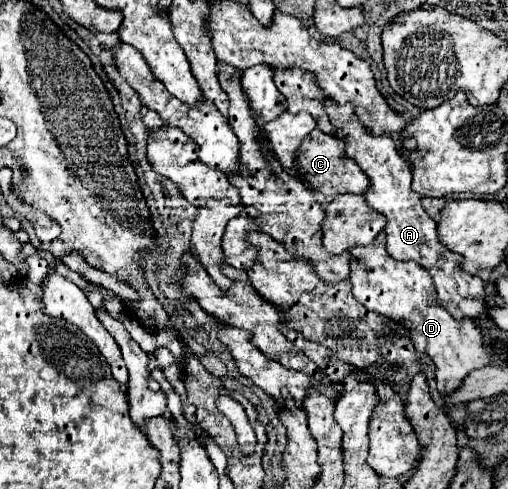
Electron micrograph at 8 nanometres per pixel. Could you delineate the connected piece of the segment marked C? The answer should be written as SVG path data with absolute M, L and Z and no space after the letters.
M314 129L302 141L302 145L294 157L294 167L296 167L298 177L302 181L306 181L306 185L312 191L318 191L322 195L364 193L368 189L368 177L362 173L362 169L358 169L358 165L354 165L354 161L350 161L344 155L344 143L334 135L322 133L320 129Z

